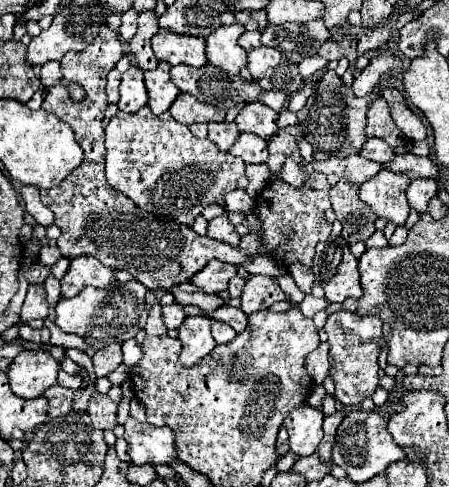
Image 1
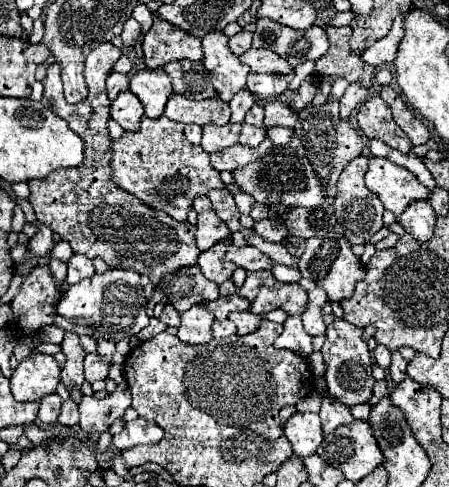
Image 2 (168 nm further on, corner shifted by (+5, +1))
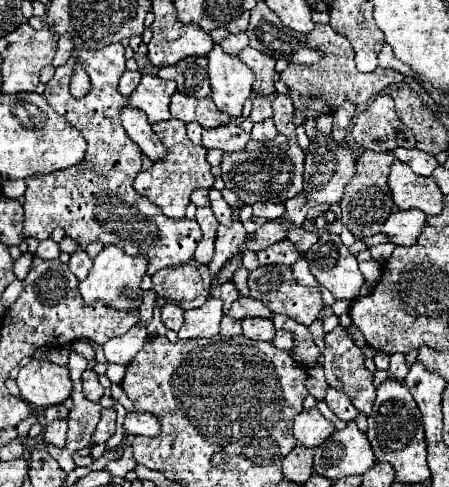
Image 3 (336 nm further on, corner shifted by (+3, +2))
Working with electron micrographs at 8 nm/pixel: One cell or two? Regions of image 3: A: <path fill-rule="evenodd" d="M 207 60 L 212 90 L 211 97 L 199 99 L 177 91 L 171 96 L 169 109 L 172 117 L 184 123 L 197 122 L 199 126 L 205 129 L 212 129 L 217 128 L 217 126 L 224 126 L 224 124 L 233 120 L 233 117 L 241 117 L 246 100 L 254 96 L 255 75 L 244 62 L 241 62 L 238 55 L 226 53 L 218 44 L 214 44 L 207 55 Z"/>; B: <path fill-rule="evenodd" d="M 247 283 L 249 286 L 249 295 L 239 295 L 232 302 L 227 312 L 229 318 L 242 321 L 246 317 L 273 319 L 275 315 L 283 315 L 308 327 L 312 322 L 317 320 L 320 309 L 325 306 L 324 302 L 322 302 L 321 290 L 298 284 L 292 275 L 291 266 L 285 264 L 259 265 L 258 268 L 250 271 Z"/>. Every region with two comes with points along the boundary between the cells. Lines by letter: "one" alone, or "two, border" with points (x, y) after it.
A: two, border (211, 96), (215, 105), (232, 117)
B: two, border (248, 295), (259, 299), (274, 315)

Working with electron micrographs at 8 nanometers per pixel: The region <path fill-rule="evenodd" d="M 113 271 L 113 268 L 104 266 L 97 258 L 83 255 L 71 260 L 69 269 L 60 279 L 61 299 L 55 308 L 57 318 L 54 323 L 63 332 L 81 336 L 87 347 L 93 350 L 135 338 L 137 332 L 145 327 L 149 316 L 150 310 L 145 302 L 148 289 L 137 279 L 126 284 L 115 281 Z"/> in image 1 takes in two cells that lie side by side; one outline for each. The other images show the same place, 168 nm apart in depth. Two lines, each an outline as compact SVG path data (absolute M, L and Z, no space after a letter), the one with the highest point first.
M79 256L71 260L69 269L60 279L61 298L73 298L85 287L108 288L115 281L114 269L104 266L93 256Z
M137 279L126 284L113 281L108 288L103 289L85 287L73 298L61 298L58 301L54 323L63 332L81 336L87 347L93 350L101 350L113 342L124 343L129 338L135 338L137 332L145 327L150 311L146 307L146 292L148 289Z

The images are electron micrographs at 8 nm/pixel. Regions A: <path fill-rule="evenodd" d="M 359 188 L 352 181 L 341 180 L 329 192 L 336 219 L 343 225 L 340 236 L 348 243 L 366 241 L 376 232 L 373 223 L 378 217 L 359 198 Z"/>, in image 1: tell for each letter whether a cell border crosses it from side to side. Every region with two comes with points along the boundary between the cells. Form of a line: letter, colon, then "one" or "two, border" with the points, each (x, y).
A: one

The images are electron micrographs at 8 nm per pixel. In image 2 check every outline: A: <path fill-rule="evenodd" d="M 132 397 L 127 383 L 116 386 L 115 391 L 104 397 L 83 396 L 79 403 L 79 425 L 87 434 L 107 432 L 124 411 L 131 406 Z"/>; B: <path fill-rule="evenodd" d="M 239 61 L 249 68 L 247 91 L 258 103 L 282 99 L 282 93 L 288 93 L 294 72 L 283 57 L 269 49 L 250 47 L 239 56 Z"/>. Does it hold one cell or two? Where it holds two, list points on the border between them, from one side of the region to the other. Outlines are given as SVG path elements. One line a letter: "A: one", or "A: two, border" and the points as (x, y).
A: one
B: one

